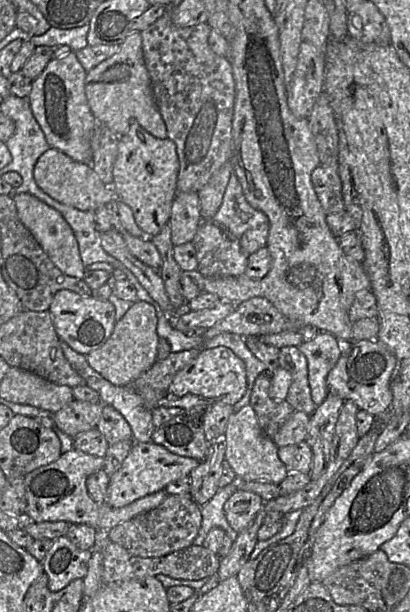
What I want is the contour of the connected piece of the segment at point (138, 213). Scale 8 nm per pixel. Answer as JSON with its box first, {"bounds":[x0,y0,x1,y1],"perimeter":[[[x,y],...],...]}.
{"bounds":[111,125,179,236],"perimeter":[[[139,125],[130,126],[128,131],[120,136],[117,156],[112,170],[113,181],[111,187],[116,198],[132,209],[137,225],[148,236],[158,234],[170,219],[172,202],[178,193],[179,166],[176,145],[172,140],[156,138]]]}

